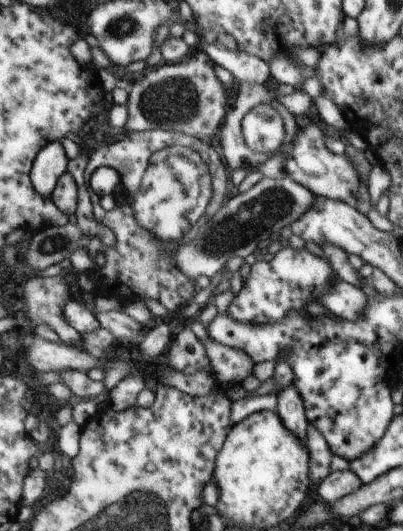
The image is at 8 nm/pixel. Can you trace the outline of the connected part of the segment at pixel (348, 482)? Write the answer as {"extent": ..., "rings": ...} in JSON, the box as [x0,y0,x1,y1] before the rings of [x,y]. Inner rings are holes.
{"extent":[316,471,363,504],"rings":[[[335,471],[329,473],[329,476],[317,486],[316,491],[321,500],[327,504],[333,504],[355,492],[363,484],[361,478],[353,471]]]}

